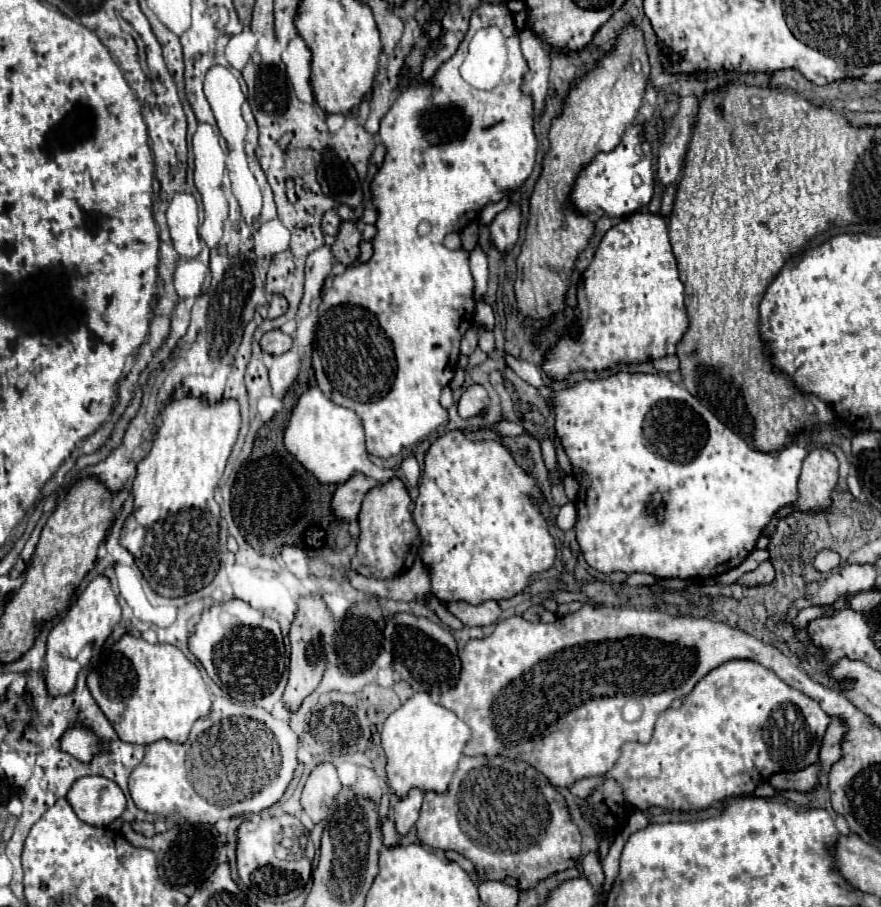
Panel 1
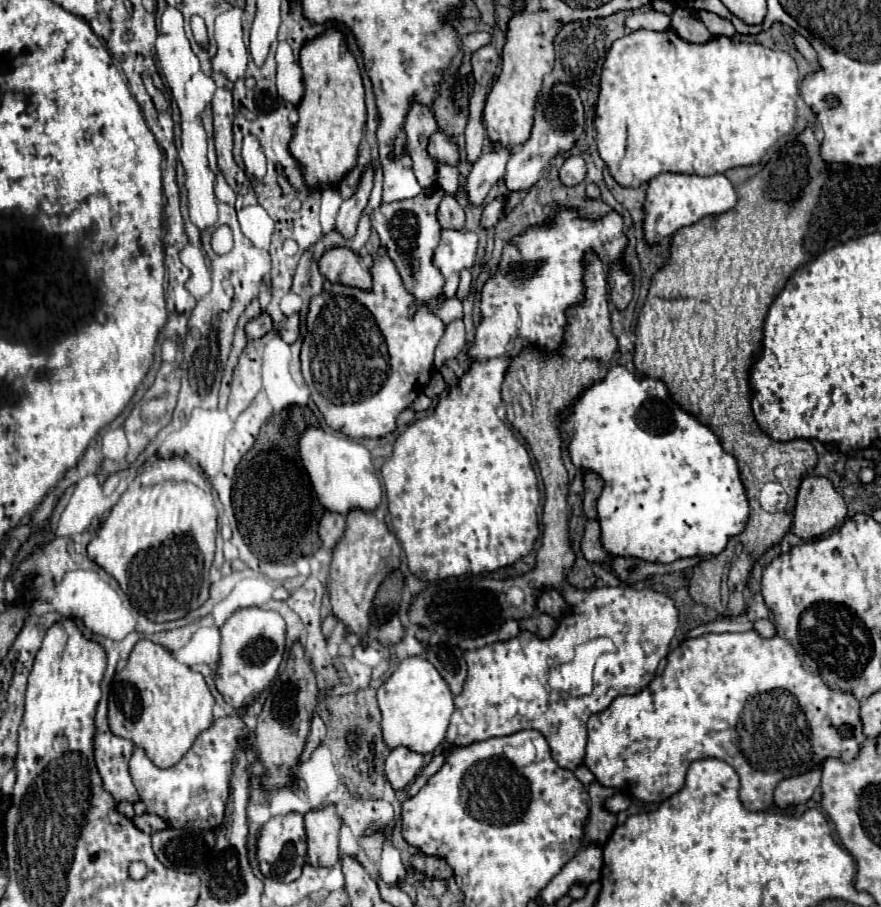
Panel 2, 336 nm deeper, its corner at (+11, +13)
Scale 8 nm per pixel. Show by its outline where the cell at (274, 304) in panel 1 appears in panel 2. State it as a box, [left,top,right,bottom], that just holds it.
[245,312,273,338]

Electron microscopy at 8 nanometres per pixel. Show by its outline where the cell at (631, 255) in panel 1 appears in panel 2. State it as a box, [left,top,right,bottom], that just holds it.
[643,174,737,244]

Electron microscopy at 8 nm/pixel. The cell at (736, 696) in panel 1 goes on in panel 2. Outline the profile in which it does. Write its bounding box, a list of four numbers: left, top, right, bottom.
[587,632,865,812]

